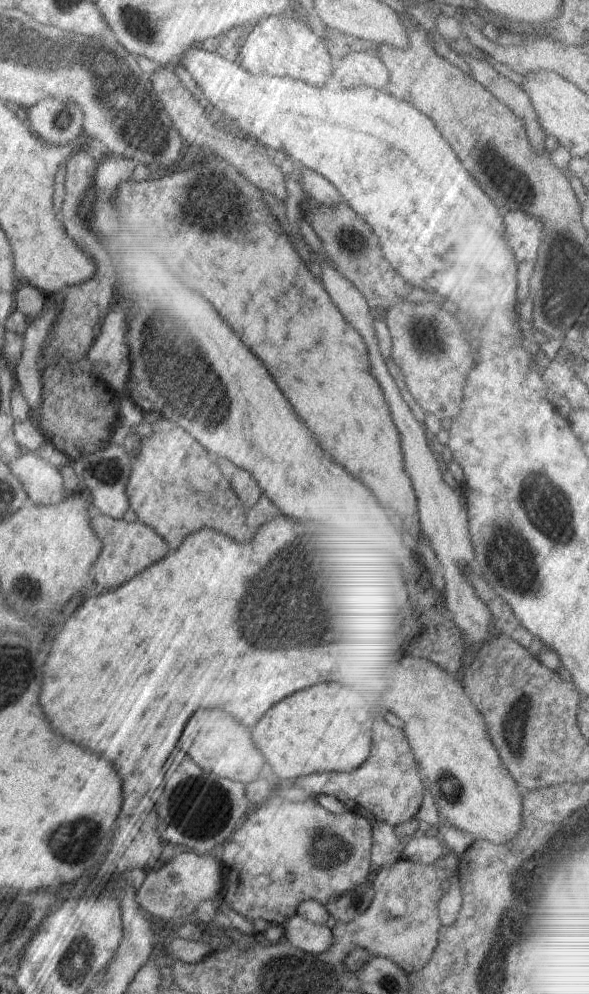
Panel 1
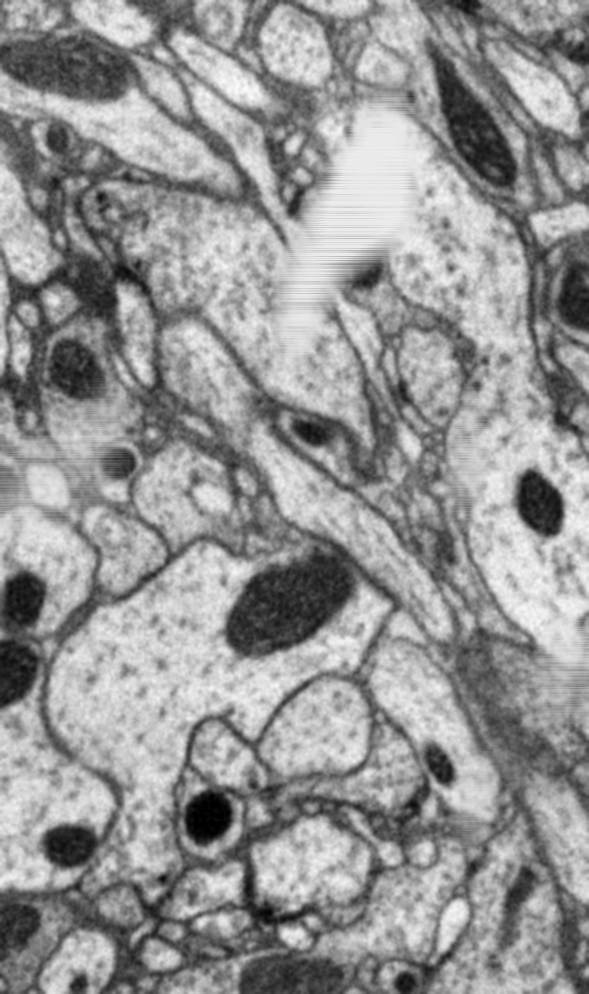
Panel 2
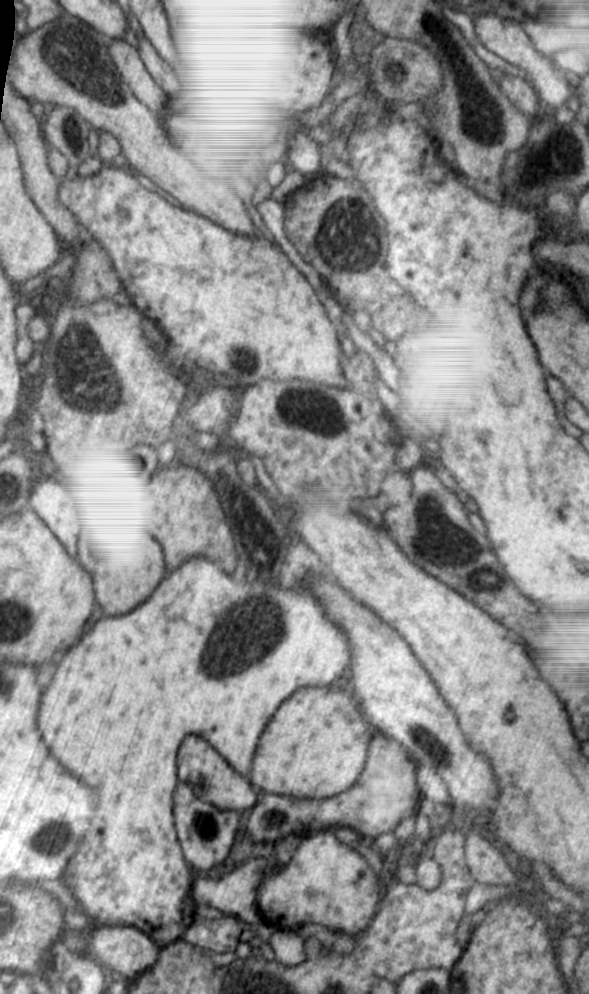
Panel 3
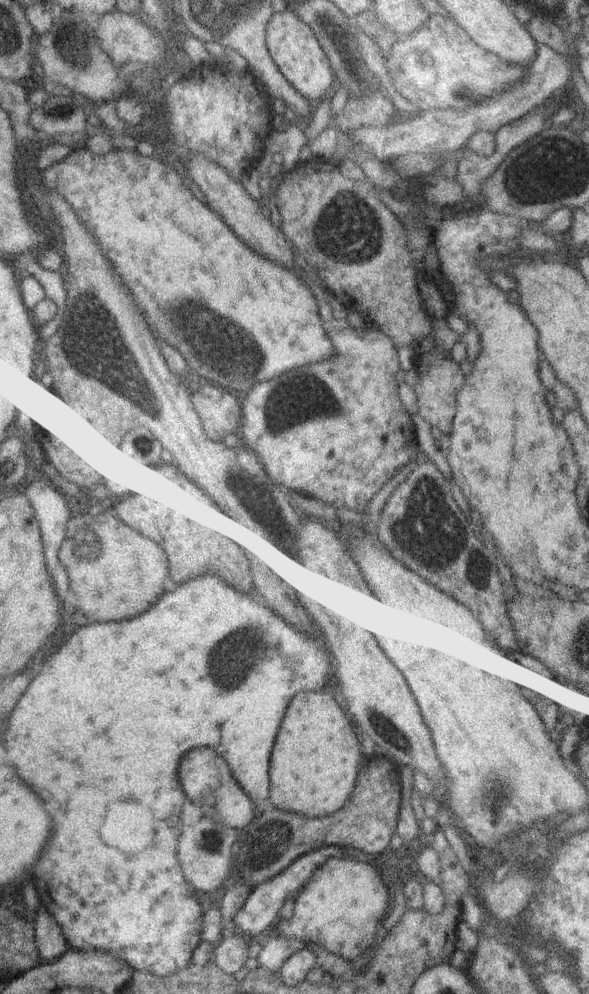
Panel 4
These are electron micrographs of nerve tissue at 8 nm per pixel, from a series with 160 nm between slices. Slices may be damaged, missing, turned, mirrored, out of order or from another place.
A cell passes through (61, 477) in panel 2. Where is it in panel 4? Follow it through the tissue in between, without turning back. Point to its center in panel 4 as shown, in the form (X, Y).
(51, 509)

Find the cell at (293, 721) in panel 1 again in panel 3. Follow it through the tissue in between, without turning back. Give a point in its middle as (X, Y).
(312, 748)

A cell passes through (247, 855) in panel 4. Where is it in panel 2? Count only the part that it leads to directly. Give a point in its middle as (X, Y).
(391, 782)

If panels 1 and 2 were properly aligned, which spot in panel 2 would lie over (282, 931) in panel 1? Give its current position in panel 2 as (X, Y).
(281, 932)

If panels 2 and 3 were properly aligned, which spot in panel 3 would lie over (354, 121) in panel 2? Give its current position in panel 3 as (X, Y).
(357, 125)

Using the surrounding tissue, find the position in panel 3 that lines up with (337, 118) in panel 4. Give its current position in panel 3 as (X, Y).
(335, 129)

